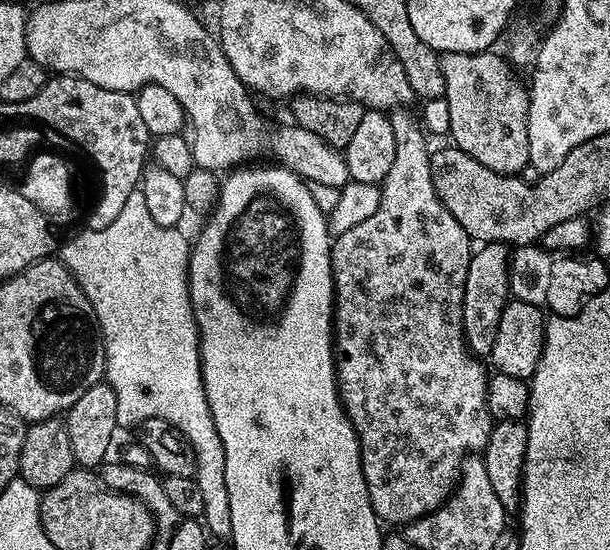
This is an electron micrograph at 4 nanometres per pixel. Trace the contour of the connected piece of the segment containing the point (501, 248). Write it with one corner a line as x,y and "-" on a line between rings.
487,243
472,254
463,290
463,333
472,353
478,357
491,356
494,338
501,320
502,309
510,298
508,264
510,251
502,243

